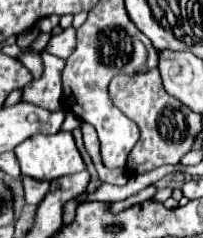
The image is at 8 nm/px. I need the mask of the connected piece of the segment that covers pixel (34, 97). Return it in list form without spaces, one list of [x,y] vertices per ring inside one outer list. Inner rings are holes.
[[[39,53],[41,61],[45,63],[45,73],[41,75],[41,79],[25,85],[25,93],[21,97],[21,101],[39,105],[47,111],[59,111],[61,109],[62,100],[62,83],[61,69],[65,67],[65,61],[59,57],[53,57],[49,53]]]

